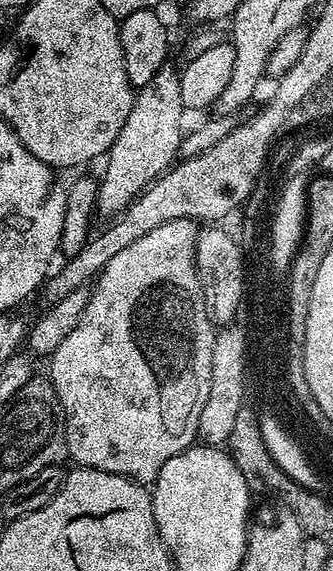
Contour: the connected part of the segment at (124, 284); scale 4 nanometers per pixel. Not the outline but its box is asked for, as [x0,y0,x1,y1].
[49,219,216,485]

